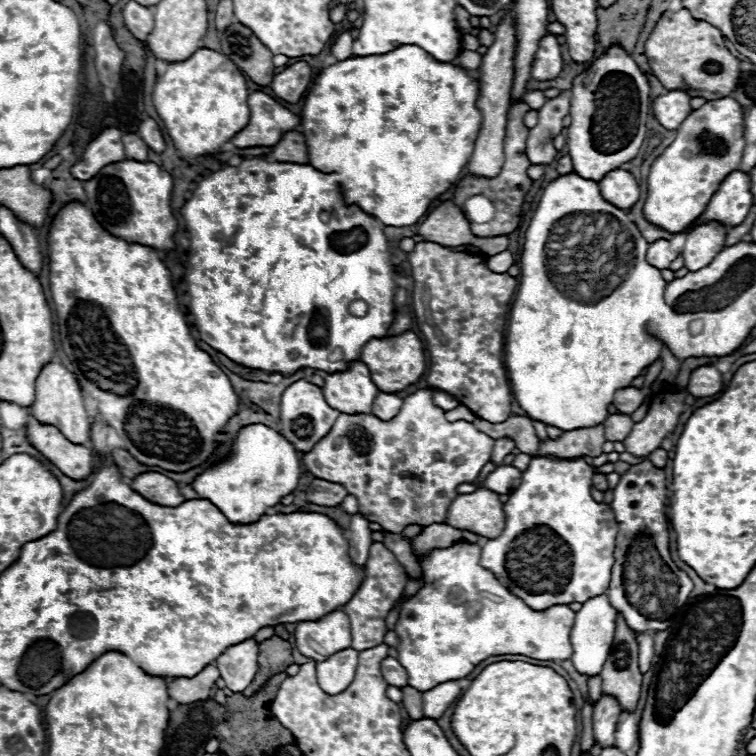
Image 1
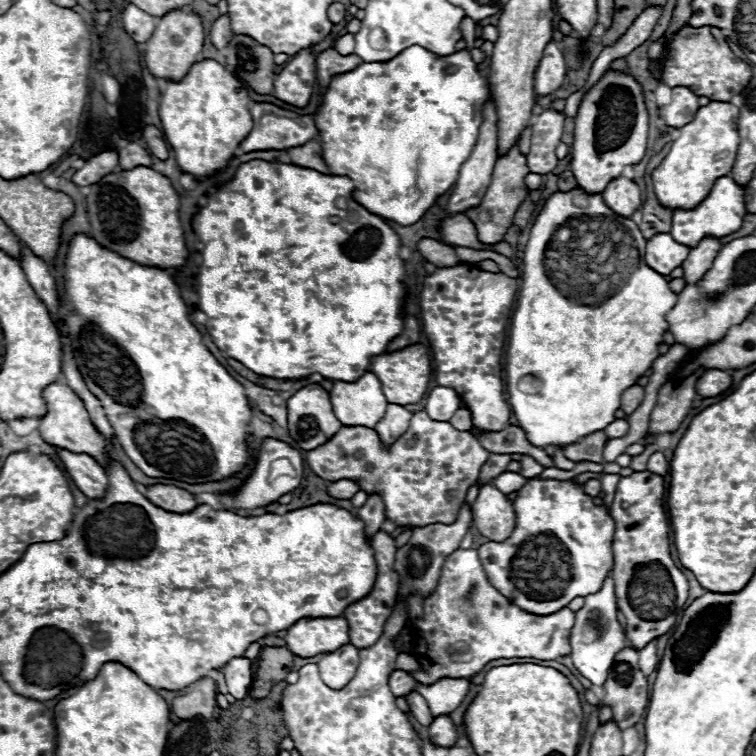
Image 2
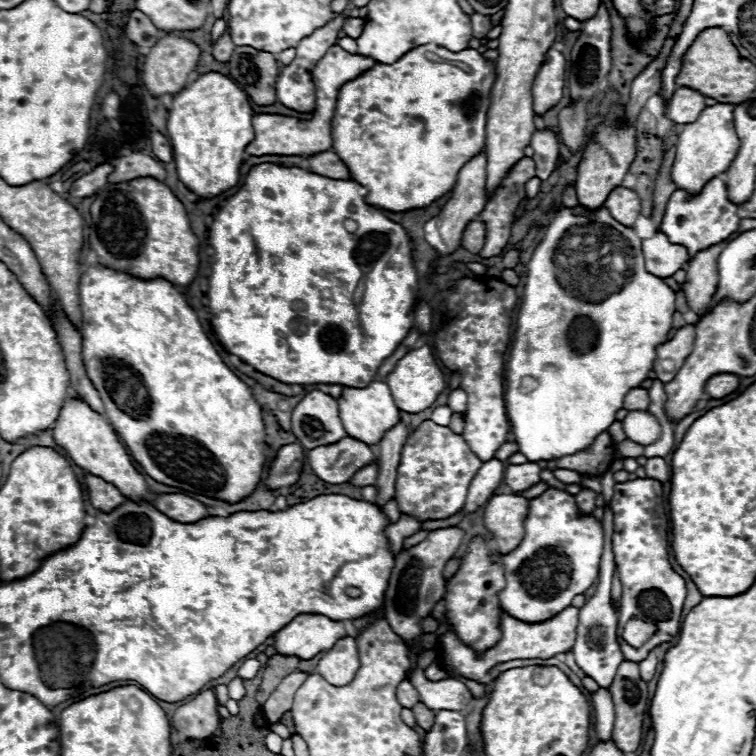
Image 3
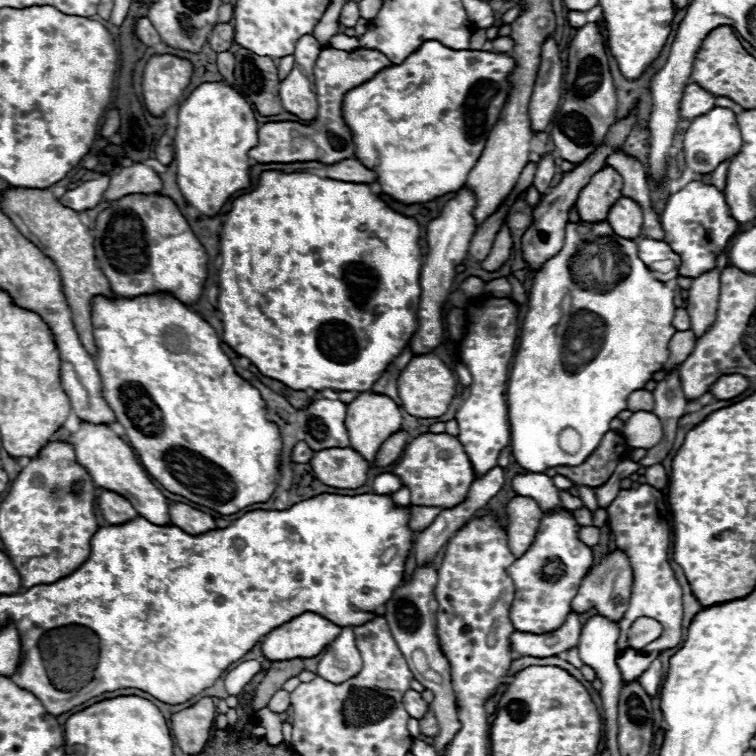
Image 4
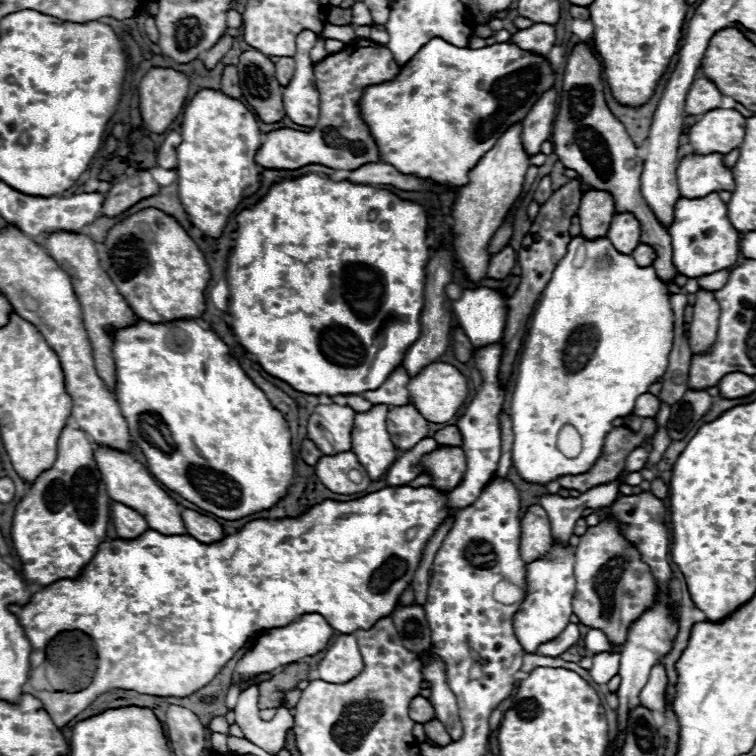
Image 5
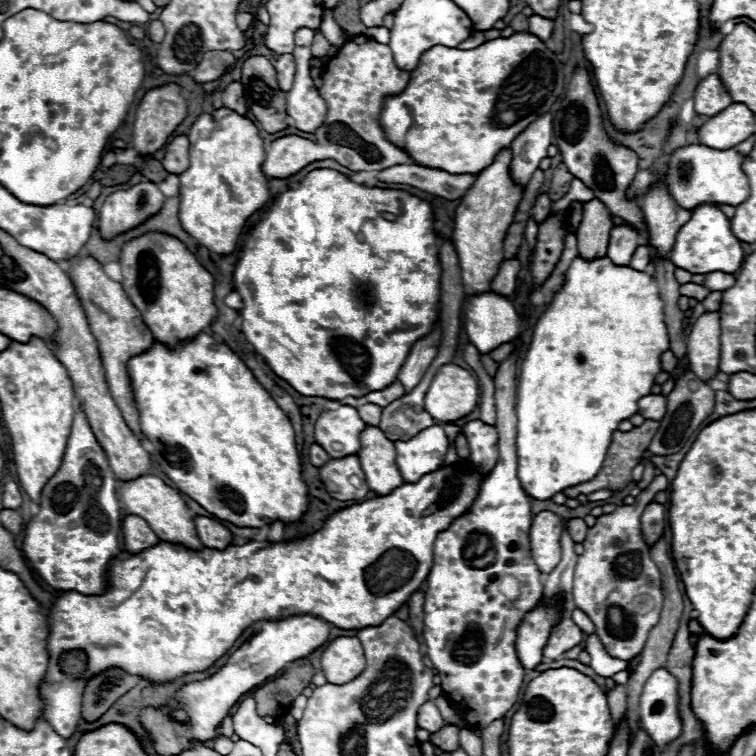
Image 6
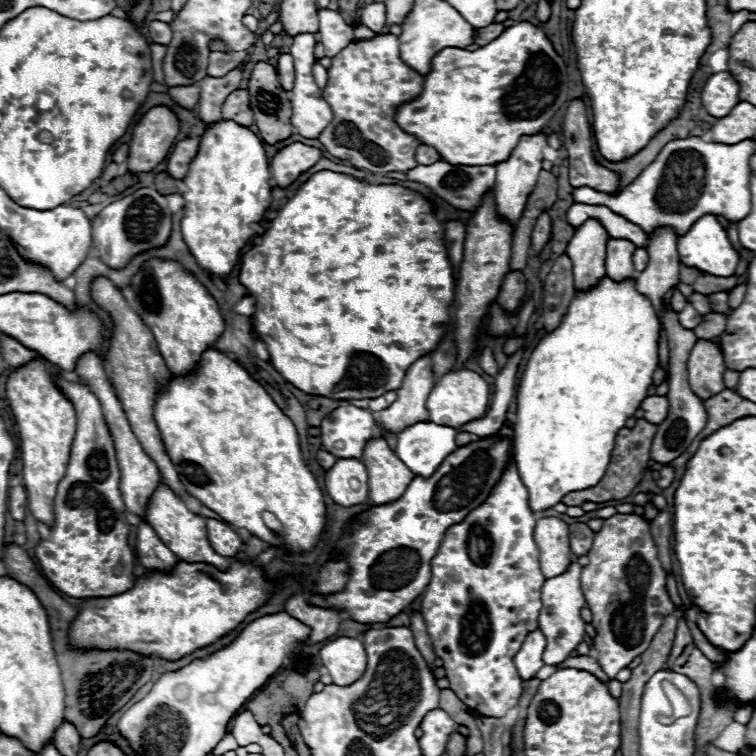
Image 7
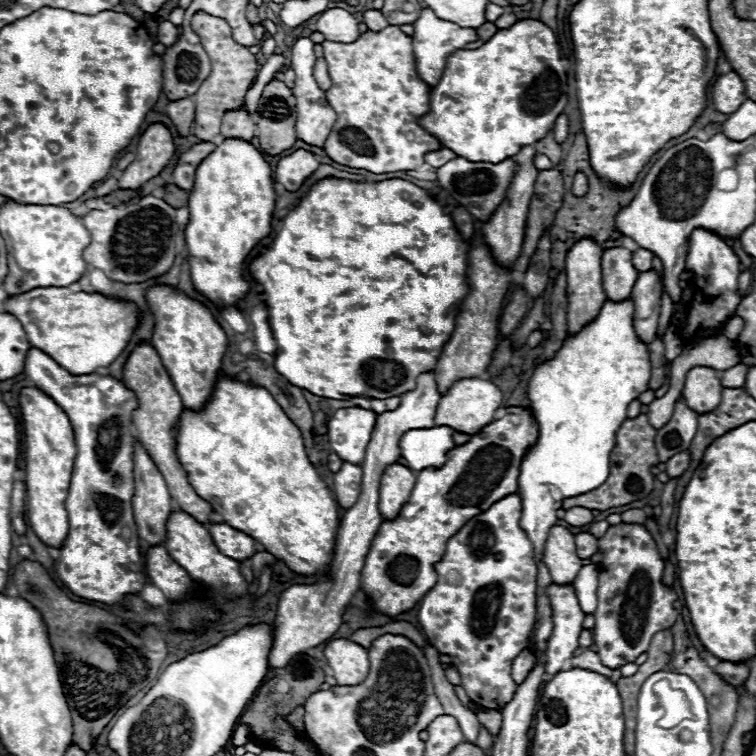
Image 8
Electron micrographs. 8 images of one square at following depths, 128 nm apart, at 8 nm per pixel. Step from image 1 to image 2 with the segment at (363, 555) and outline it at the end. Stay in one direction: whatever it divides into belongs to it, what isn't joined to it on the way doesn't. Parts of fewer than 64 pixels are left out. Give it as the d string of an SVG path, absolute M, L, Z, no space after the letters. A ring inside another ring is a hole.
M372 494L368 498L368 502L358 510L358 518L366 524L368 536L374 536L380 530L384 518L386 518L384 512L386 512L386 508L384 508L384 500L380 498L380 494Z

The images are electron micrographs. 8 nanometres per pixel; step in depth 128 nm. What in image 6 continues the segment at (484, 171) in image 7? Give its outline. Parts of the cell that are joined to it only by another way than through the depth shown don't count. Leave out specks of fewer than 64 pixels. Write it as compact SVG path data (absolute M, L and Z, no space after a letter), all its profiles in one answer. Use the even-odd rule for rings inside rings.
M398 164L398 166L386 168L384 172L378 172L378 180L382 182L410 184L414 188L420 188L424 192L430 192L446 200L462 198L472 188L478 176L480 172L478 174L450 174L438 168L428 168L420 164Z

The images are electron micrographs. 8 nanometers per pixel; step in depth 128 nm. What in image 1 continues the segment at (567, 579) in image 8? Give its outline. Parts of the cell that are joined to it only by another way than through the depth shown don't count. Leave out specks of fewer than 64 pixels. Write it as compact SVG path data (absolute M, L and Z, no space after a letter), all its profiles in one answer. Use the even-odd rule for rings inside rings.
M478 488L472 494L458 496L448 508L446 524L458 530L470 530L486 538L500 536L506 526L506 514L504 504L500 502L500 494L488 488Z

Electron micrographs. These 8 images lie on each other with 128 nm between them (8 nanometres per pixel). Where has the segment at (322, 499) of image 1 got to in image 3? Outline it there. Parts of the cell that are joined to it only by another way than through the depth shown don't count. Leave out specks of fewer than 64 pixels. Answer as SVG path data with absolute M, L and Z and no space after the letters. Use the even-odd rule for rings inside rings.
M374 460L372 464L368 464L368 466L364 466L362 470L358 470L350 484L356 484L356 486L368 486L368 484L374 484L376 478L378 478L378 464L376 464L376 460Z

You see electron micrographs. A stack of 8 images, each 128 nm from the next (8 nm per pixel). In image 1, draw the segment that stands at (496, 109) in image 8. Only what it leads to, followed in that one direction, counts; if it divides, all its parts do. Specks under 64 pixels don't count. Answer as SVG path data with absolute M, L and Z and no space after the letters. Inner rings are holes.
M404 44L404 46L400 46L400 48L396 48L388 54L382 54L382 56L352 56L348 60L340 60L340 62L324 68L320 72L320 76L316 78L316 82L310 88L310 94L306 96L306 102L304 102L302 126L300 128L302 128L302 134L306 136L310 164L320 172L340 174L346 204L358 204L364 212L376 216L386 226L398 226L398 228L400 226L412 226L426 214L434 196L440 196L452 184L456 184L464 166L468 164L468 160L472 156L472 150L474 150L478 130L480 130L480 124L482 124L482 114L476 108L478 96L480 96L478 80L474 80L462 66L440 64L426 50L422 50L418 46L412 46L412 44Z

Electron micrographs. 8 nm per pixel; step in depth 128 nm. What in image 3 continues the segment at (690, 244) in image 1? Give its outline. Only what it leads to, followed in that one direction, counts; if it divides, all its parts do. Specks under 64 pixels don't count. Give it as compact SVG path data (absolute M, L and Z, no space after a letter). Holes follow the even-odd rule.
M716 244L704 252L698 252L686 266L686 282L682 290L686 294L686 302L692 312L698 316L710 306L712 296L718 288L718 256L726 248L726 244Z

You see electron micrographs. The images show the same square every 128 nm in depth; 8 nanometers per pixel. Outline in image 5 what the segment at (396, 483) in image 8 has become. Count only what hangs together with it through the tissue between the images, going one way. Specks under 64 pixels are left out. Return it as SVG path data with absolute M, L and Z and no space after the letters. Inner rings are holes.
M376 404L370 412L356 414L352 452L358 456L372 482L384 480L396 458L396 448L386 432L386 404Z

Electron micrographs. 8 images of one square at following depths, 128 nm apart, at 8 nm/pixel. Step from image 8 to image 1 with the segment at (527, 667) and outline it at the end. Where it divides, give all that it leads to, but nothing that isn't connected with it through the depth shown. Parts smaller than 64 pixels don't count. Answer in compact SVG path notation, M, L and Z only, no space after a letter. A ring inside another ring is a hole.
M544 456L532 458L528 470L522 472L520 486L504 504L504 532L482 546L480 564L532 610L584 602L608 590L618 524L612 508L590 496L592 476L594 468L584 458L560 462Z

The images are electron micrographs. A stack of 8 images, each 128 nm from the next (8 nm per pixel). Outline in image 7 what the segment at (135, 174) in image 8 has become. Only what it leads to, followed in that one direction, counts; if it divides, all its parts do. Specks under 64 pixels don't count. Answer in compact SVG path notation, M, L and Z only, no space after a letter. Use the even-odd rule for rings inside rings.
M164 106L148 110L132 130L128 172L140 174L154 170L174 146L178 136L178 118Z

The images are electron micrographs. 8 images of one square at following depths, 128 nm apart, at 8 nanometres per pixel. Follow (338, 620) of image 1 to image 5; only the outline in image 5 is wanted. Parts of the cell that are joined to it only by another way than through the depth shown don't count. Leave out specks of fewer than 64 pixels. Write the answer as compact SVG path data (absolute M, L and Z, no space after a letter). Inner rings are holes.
M304 614L300 616L296 622L290 622L286 626L280 626L280 628L270 628L270 630L264 630L254 646L238 660L238 664L234 666L232 674L230 674L230 682L248 682L248 680L254 680L258 674L264 674L264 672L272 672L276 670L278 666L284 666L284 664L290 664L292 660L302 660L304 656L312 656L312 654L318 654L320 650L324 650L332 638L336 630L320 616L320 614Z

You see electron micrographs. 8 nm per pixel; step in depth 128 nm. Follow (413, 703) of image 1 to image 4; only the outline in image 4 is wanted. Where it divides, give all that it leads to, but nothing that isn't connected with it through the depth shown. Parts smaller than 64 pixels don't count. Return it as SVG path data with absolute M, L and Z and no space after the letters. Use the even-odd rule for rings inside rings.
M428 712L428 716L424 716L424 718L420 718L420 732L430 738L438 736L438 722L432 712Z

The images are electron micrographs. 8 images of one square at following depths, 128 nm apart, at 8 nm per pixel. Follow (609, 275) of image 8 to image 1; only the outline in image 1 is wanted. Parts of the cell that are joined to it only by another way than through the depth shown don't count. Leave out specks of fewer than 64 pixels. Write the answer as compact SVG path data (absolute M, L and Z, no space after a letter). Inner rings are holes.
M620 168L608 172L608 176L604 176L604 180L600 180L598 184L600 184L600 192L604 192L604 200L616 204L616 208L630 210L640 198L638 182L630 172Z

